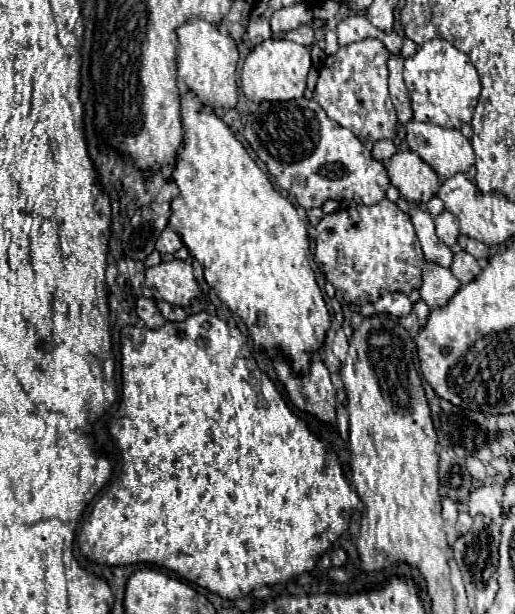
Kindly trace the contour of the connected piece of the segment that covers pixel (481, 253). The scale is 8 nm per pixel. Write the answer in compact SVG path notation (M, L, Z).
M460 236L458 244L462 246L462 250L466 250L468 254L472 254L478 260L490 256L490 248L484 242L480 242L480 240L474 240L474 238L468 238L468 236Z

